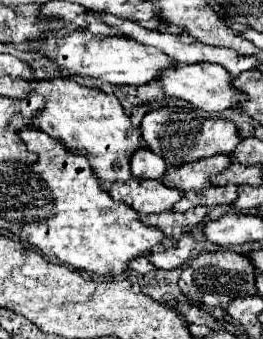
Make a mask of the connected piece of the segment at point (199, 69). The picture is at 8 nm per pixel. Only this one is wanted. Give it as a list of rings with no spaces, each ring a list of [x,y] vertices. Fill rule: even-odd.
[[[193,63],[193,65],[171,65],[167,69],[163,69],[159,75],[157,75],[157,81],[161,83],[165,95],[171,95],[171,97],[177,97],[177,99],[185,99],[185,101],[191,101],[191,105],[207,111],[207,113],[213,113],[213,111],[223,111],[223,109],[229,109],[233,105],[237,105],[243,95],[239,95],[239,91],[235,91],[231,87],[231,75],[221,67],[221,65],[215,65],[215,63]]]

